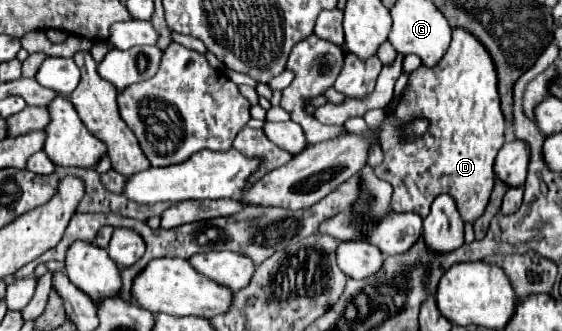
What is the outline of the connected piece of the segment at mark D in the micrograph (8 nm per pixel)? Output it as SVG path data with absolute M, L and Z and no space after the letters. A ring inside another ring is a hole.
M456 28L452 34L450 48L442 56L442 60L434 68L420 66L418 70L410 74L402 100L398 102L394 112L382 122L380 148L384 152L384 162L376 166L374 170L378 178L394 186L392 210L414 212L426 218L434 198L440 194L450 194L456 200L462 220L474 224L486 210L490 192L494 188L492 166L494 166L494 158L498 150L504 146L504 132L506 132L506 120L500 110L498 78L496 78L494 62L490 54L486 52L486 48L478 40L474 40L472 34L468 34L464 28ZM418 118L424 118L428 122L428 132L424 132L418 138L408 140L402 134L402 128L406 124L412 124Z

